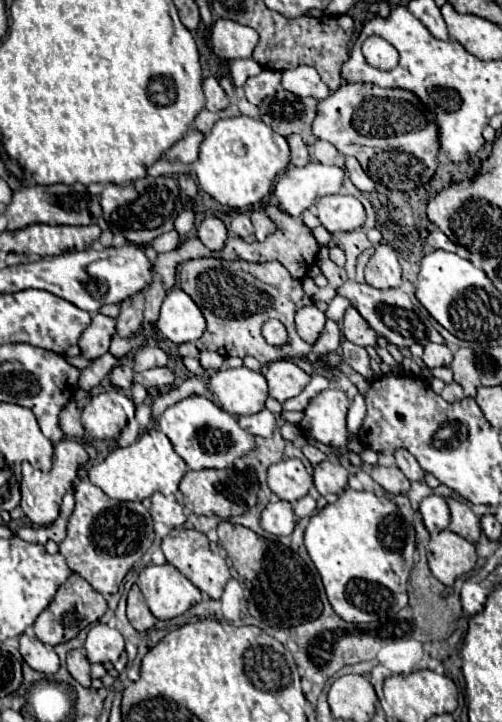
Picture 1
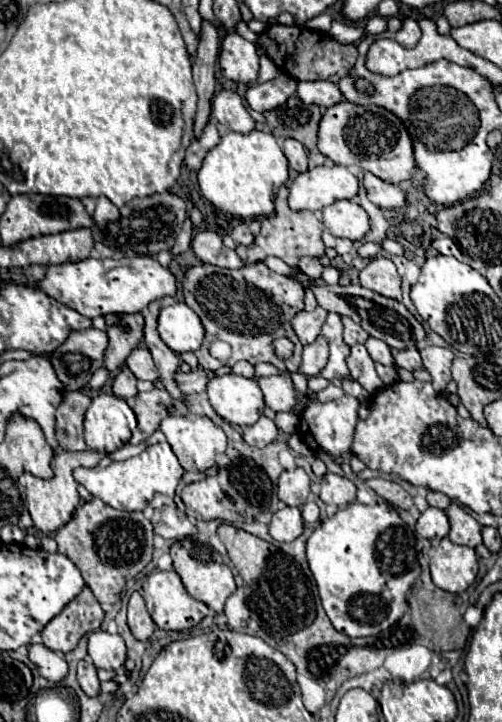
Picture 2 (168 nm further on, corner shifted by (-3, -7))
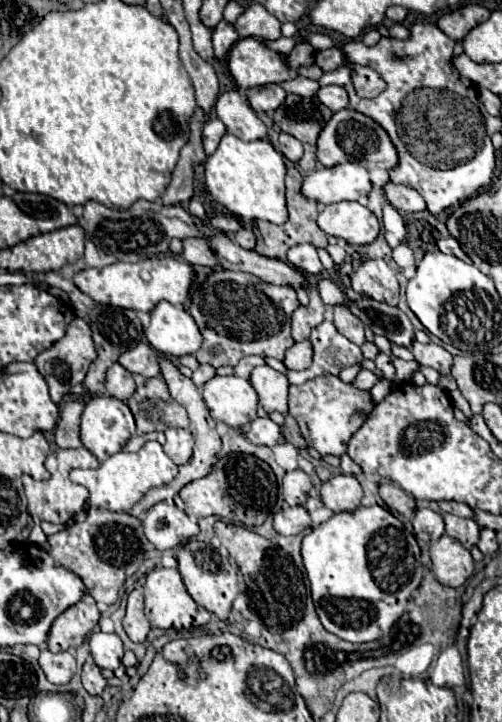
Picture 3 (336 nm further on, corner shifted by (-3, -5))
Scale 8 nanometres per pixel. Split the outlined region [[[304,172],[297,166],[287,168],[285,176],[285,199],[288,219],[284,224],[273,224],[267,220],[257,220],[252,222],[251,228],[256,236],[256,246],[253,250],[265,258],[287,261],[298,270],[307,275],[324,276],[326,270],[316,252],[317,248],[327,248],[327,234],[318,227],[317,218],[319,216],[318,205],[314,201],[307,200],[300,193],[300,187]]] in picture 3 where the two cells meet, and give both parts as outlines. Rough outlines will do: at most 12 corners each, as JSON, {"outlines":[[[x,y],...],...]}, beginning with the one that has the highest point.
{"outlines":[[[287,168],[284,224],[252,222],[260,256],[287,261],[298,244],[328,247],[317,203],[300,193],[304,172]],[[312,244],[288,250],[287,262],[307,275],[324,276]]]}

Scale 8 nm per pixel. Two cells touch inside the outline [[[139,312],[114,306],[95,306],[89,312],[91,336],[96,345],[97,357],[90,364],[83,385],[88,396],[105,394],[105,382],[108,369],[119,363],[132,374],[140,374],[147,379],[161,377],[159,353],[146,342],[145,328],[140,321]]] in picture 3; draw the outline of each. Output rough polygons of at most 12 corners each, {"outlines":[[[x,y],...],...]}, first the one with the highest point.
{"outlines":[[[114,306],[89,312],[97,357],[83,385],[105,394],[108,369],[146,341],[139,312]],[[142,341],[118,363],[147,379],[161,377],[159,353]]]}

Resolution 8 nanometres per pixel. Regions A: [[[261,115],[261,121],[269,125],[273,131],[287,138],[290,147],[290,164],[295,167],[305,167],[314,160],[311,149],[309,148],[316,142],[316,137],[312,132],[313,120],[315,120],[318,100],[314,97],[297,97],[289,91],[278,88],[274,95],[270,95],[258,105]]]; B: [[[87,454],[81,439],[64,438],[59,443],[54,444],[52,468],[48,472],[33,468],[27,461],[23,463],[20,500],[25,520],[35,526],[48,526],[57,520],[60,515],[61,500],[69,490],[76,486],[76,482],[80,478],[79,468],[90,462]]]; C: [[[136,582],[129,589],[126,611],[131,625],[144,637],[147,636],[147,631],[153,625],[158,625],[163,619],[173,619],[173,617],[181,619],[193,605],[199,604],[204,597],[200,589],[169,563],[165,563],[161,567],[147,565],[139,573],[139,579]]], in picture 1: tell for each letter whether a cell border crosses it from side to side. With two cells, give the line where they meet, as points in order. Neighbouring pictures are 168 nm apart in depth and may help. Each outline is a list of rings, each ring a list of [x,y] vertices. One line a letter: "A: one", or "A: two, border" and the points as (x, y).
A: two, border (287, 138), (291, 134), (298, 134), (309, 146)
B: one
C: two, border (136, 583), (150, 612), (159, 621)

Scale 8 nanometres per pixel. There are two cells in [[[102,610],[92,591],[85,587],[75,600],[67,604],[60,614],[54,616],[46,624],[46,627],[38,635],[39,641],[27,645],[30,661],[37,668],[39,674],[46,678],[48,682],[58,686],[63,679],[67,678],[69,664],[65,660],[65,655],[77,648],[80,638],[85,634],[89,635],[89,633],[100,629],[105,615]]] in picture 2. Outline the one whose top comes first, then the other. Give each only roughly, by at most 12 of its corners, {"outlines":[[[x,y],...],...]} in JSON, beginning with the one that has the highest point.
{"outlines":[[[83,588],[41,630],[39,642],[63,655],[100,629],[105,615]],[[39,641],[27,647],[30,661],[48,682],[67,678],[63,653]]]}

